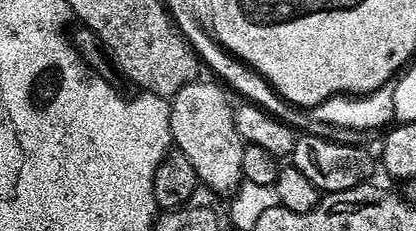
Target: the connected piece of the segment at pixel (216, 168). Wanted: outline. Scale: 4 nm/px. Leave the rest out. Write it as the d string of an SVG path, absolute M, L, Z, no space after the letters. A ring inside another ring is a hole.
M199 79L190 85L180 87L180 91L174 94L170 101L170 135L176 148L184 151L184 155L188 155L188 163L192 163L199 182L214 194L222 195L222 193L233 194L243 182L240 155L244 142L236 131L234 105L226 98L227 90L221 84L218 85L213 85L212 82L205 81L205 79Z

